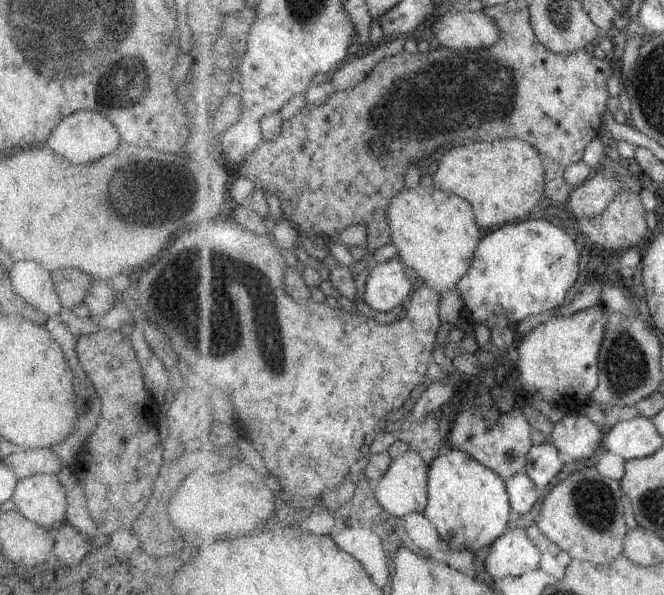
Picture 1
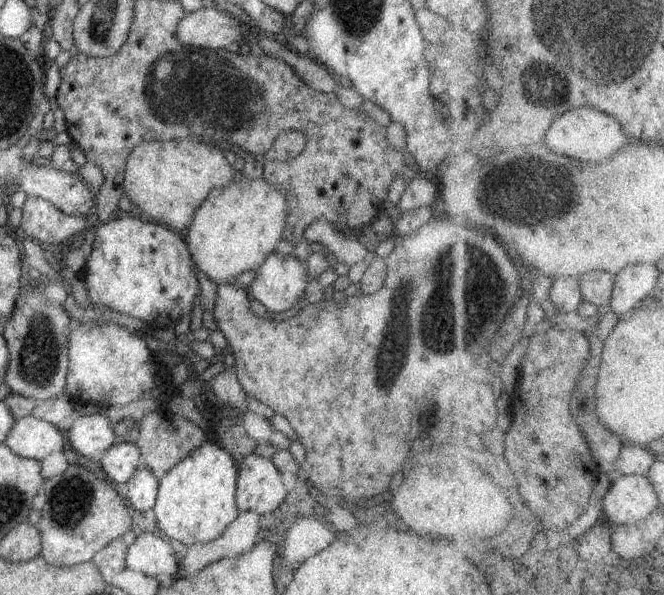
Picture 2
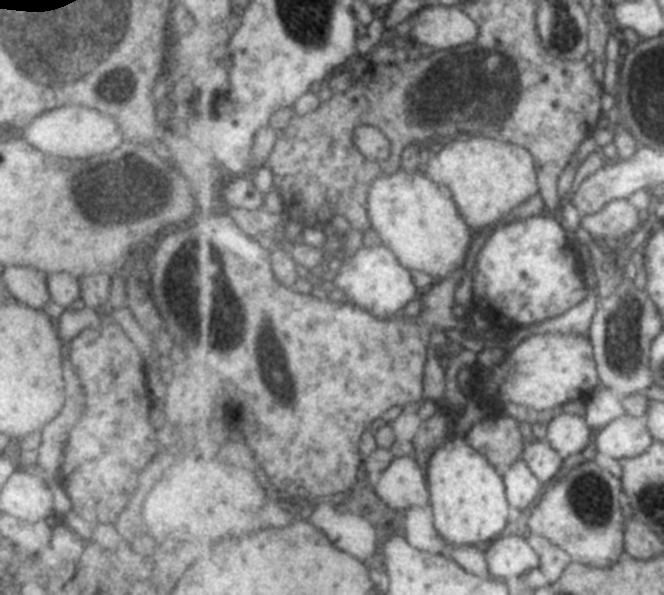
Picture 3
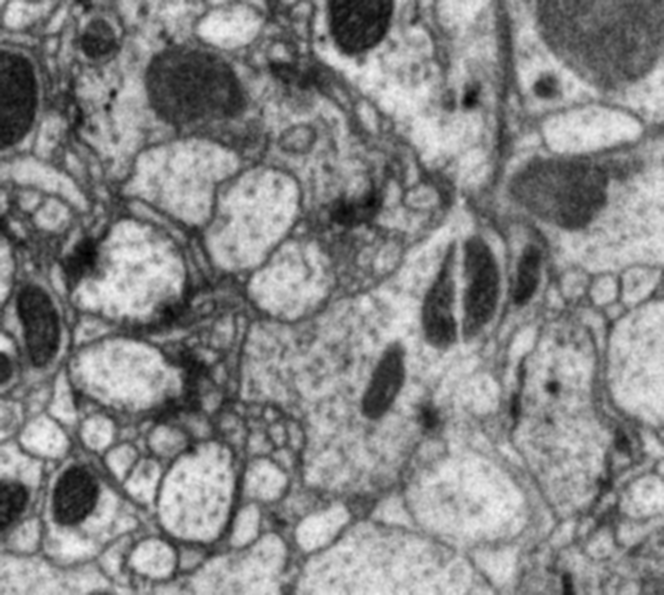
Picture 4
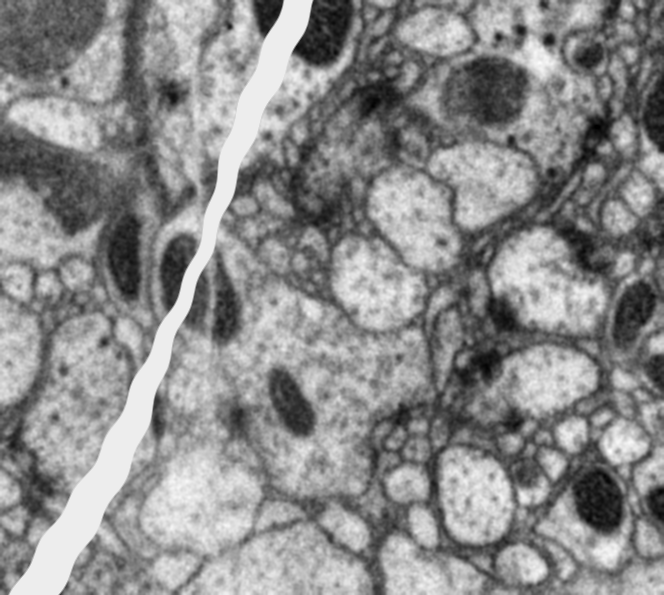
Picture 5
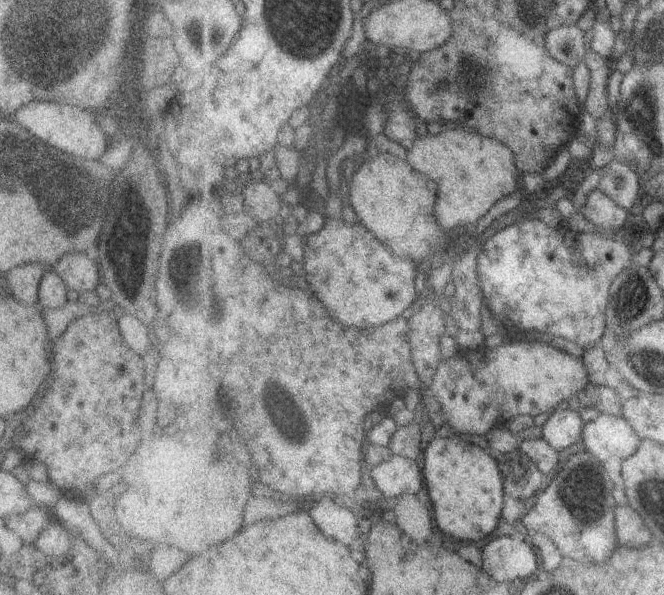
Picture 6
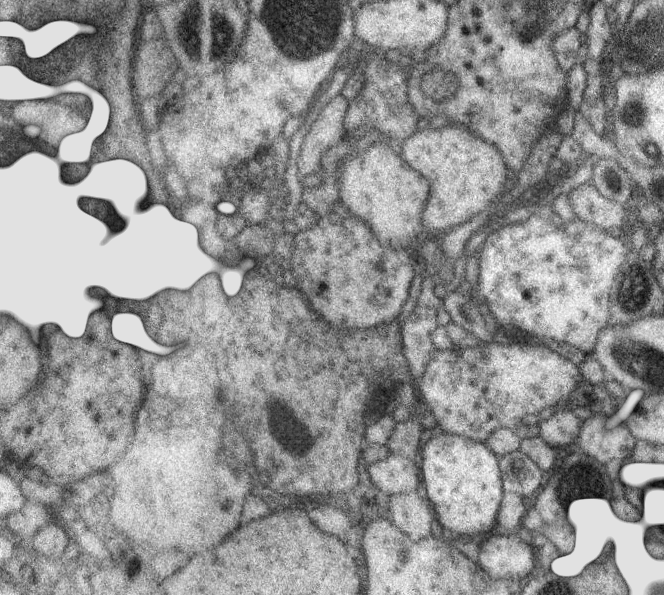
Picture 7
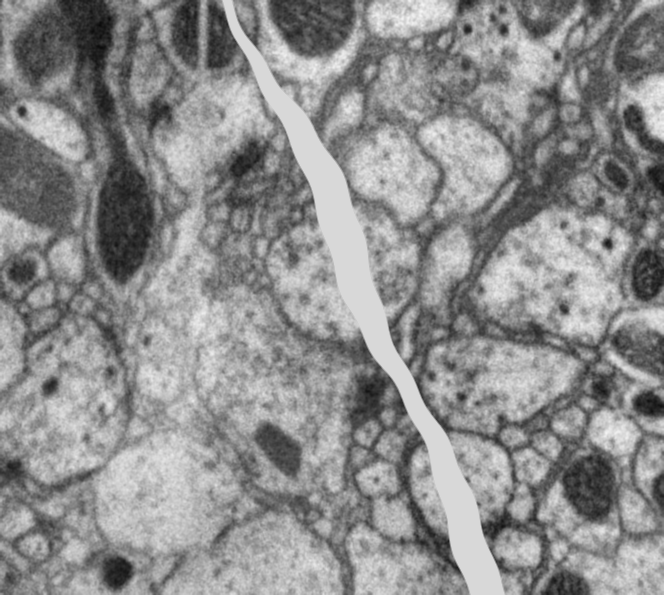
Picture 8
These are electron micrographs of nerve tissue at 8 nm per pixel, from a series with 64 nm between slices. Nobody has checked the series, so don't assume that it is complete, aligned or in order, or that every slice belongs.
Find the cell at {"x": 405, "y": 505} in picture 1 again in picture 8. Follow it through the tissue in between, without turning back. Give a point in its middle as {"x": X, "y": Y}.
{"x": 380, "y": 479}

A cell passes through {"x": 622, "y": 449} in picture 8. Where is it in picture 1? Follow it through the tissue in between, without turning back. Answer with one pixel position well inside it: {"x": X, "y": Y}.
{"x": 637, "y": 438}

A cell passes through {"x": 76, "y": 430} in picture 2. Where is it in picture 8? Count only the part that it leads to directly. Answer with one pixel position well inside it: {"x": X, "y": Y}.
{"x": 571, "y": 422}

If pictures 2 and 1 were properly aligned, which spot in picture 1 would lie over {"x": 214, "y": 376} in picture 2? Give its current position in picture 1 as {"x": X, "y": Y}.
{"x": 449, "y": 376}

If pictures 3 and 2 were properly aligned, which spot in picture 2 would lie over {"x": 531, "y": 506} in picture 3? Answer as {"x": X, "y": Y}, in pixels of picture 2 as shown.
{"x": 132, "y": 506}

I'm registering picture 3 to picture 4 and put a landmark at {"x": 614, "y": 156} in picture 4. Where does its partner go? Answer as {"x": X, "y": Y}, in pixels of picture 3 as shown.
{"x": 49, "y": 156}

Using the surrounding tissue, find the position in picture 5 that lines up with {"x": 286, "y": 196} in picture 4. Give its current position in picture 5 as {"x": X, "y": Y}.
{"x": 386, "y": 200}

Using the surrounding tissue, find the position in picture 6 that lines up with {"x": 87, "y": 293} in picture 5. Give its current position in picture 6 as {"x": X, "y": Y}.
{"x": 95, "y": 297}

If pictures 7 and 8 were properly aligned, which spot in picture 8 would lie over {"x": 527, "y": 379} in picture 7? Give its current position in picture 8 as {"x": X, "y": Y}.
{"x": 538, "y": 374}

